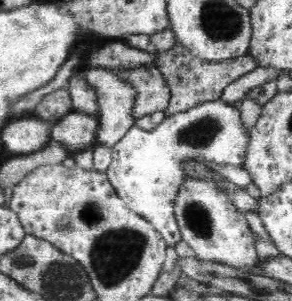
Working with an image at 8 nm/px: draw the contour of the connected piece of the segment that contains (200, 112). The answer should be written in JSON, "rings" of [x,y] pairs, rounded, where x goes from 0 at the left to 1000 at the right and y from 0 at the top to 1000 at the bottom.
{"rings":[[[760,332],[709,336],[634,372],[610,372],[562,392],[521,435],[493,435],[469,415],[452,415],[438,442],[384,488],[384,535],[363,568],[370,595],[397,641],[455,708],[500,724],[534,767],[558,787],[575,817],[596,817],[620,801],[620,774],[599,721],[599,664],[637,621],[637,601],[654,595],[630,568],[630,535],[678,542],[733,542],[733,548],[836,548],[856,515],[860,439],[836,422],[822,392],[815,352]]]}

